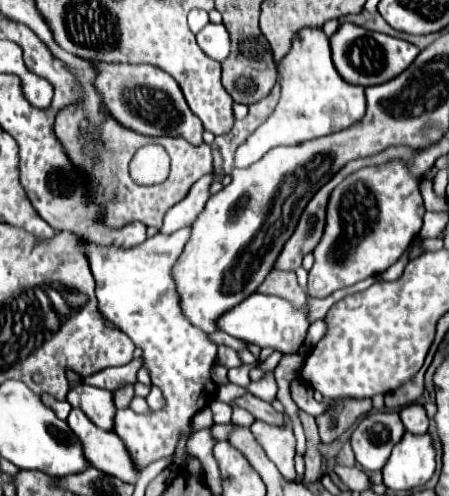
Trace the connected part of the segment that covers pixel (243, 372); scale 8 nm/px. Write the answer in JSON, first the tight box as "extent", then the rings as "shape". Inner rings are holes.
{"extent":[229,366,253,386],"shape":[[[239,366],[239,368],[231,368],[229,370],[229,380],[237,386],[247,386],[249,384],[249,370],[253,366]]]}

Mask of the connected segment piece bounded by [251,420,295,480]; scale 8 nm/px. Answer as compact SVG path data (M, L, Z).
M255 420L251 424L251 432L257 438L257 442L263 446L265 454L275 462L279 472L287 480L293 480L295 478L295 464L293 464L295 436L293 436L291 424L271 426L271 424Z

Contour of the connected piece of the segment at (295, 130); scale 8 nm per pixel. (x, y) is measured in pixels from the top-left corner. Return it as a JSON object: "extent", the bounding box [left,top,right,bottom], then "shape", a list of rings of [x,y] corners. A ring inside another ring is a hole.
{"extent":[235,28,365,168],"shape":[[[305,28],[293,40],[285,60],[279,64],[281,98],[275,112],[237,148],[235,168],[249,168],[275,146],[297,146],[301,142],[327,136],[359,122],[365,114],[365,94],[361,86],[345,82],[331,60],[329,38],[323,30]]]}

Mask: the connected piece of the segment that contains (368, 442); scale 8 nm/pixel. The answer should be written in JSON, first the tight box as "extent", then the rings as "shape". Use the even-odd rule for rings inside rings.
{"extent":[351,412,405,472],"shape":[[[397,412],[369,414],[357,424],[351,436],[351,446],[357,462],[367,472],[381,470],[389,460],[393,446],[403,434],[405,428]]]}

